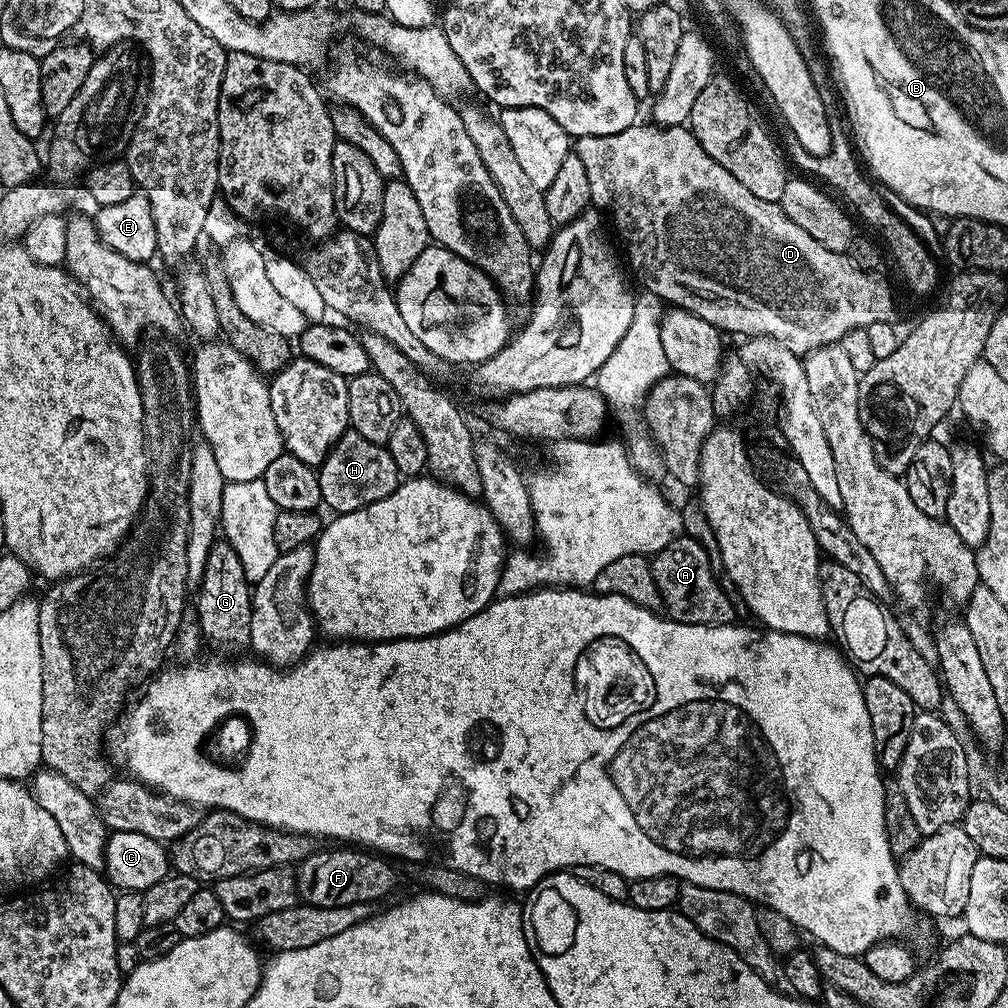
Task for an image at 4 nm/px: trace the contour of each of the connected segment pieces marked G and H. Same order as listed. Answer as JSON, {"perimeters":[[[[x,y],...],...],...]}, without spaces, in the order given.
{"perimeters":[[[[220,538],[217,539],[216,543],[212,545],[212,549],[210,550],[210,558],[206,558],[206,570],[202,574],[202,578],[200,579],[199,588],[195,589],[194,592],[194,600],[196,596],[196,616],[194,616],[195,623],[199,624],[200,631],[202,633],[203,639],[205,641],[208,640],[212,644],[217,644],[220,648],[229,648],[229,653],[232,654],[240,654],[243,648],[247,649],[250,645],[250,614],[252,613],[252,589],[253,585],[248,583],[248,579],[246,578],[246,570],[242,570],[242,558],[238,558],[238,554],[234,550],[234,546],[230,546],[227,540]]],[[[351,430],[334,442],[328,456],[318,465],[318,475],[323,507],[333,508],[331,511],[336,514],[362,510],[374,502],[382,502],[382,498],[390,498],[402,482],[398,466],[394,466],[394,458],[390,458],[387,447],[370,442]]]]}

